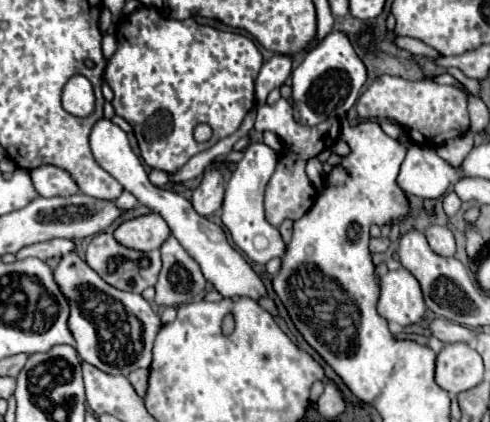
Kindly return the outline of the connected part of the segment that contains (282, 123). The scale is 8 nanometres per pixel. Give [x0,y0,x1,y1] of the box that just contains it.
[254,99,341,227]

